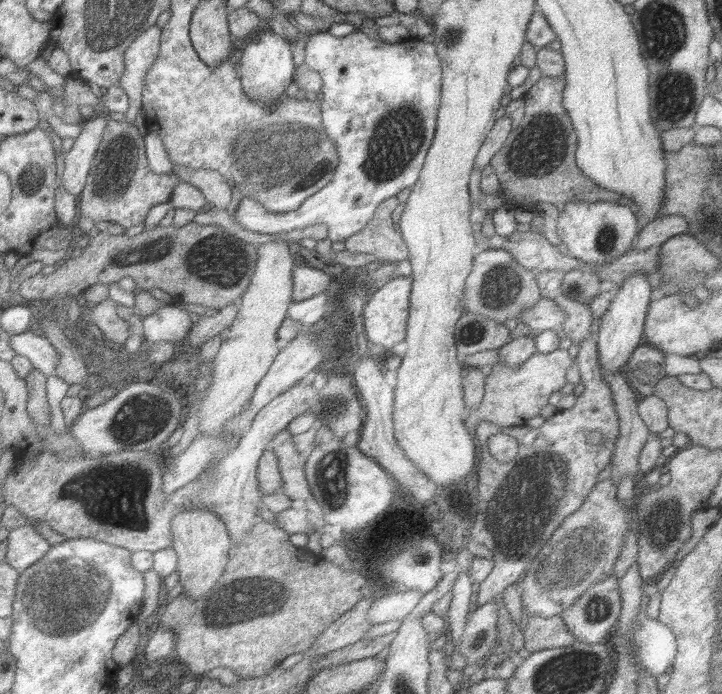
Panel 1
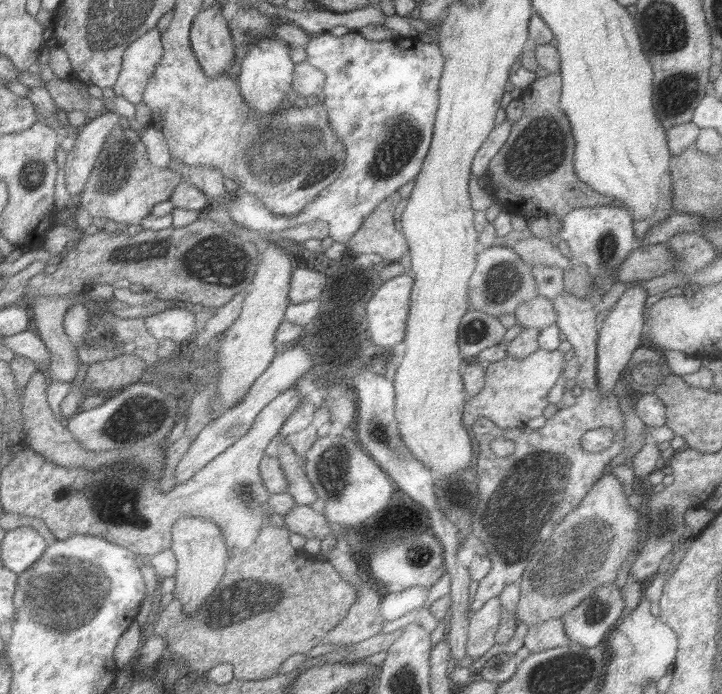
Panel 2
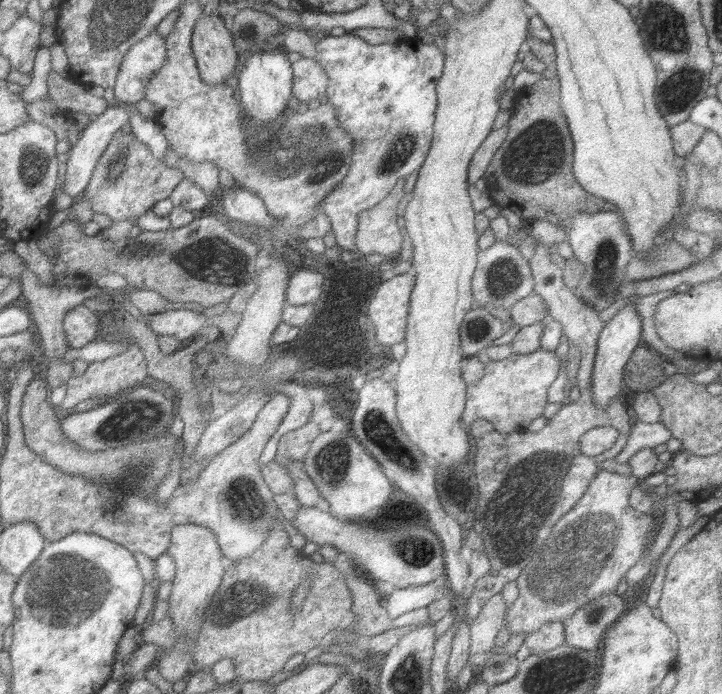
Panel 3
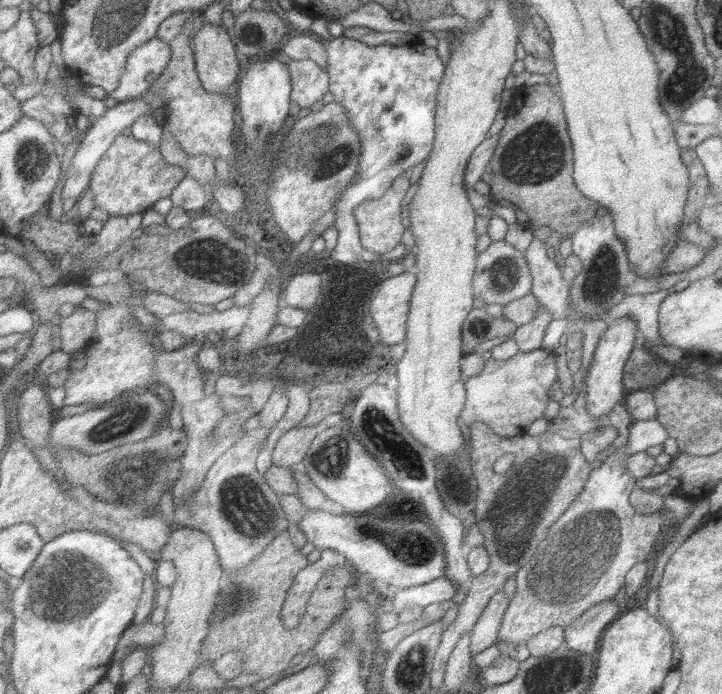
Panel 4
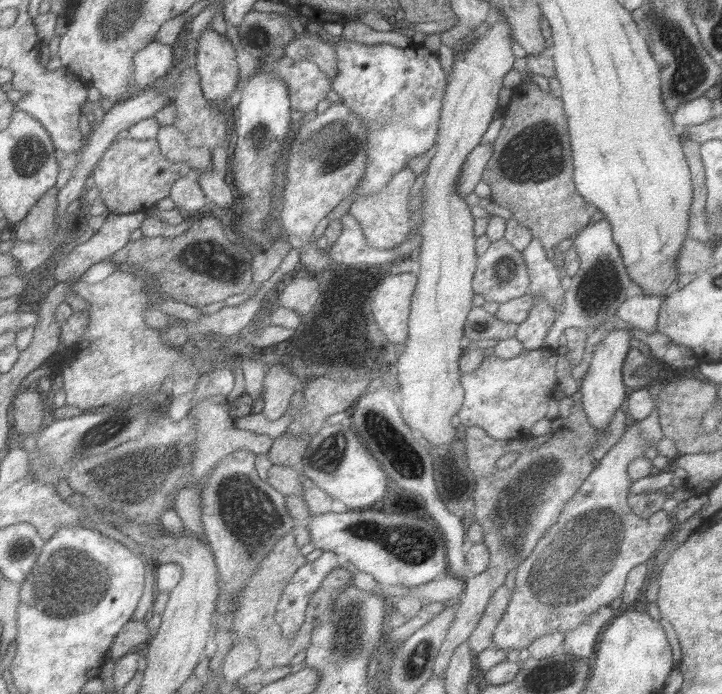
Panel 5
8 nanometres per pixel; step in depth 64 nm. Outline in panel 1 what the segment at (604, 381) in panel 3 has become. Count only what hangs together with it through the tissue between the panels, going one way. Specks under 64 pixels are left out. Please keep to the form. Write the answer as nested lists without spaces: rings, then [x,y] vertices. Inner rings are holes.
[[[631,274],[627,276],[621,284],[619,284],[619,292],[617,296],[613,296],[609,308],[603,312],[603,316],[599,318],[599,332],[595,336],[595,344],[597,344],[597,352],[599,352],[599,364],[603,366],[605,372],[609,370],[617,370],[621,368],[629,356],[641,346],[645,344],[643,338],[643,324],[645,324],[645,316],[649,312],[649,304],[653,300],[653,290],[651,290],[651,276],[641,276],[641,274]]]

